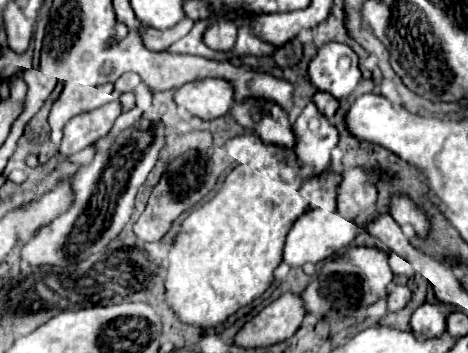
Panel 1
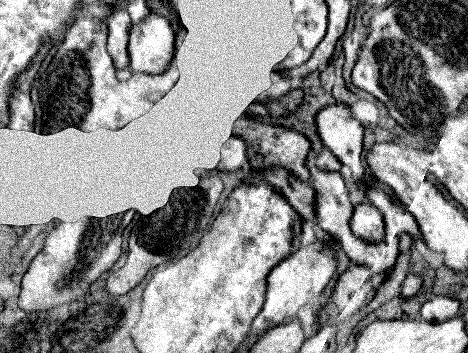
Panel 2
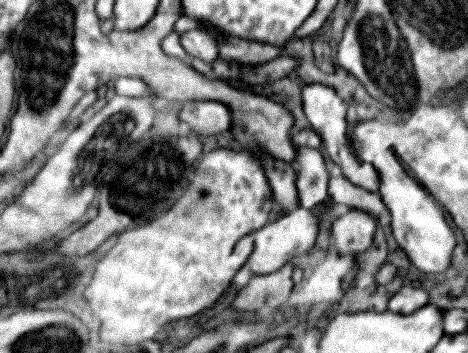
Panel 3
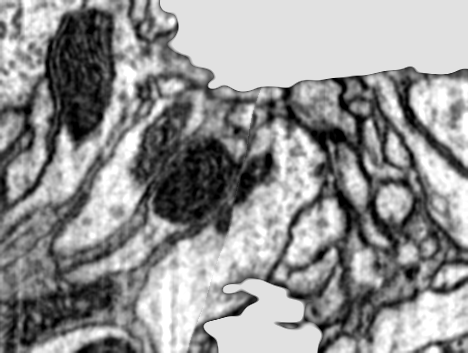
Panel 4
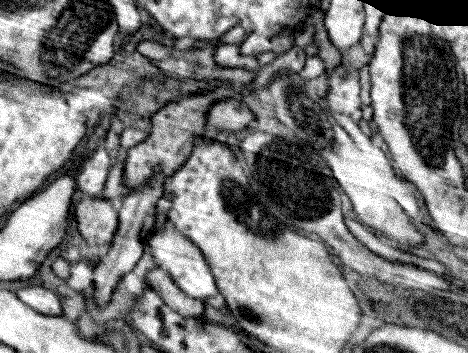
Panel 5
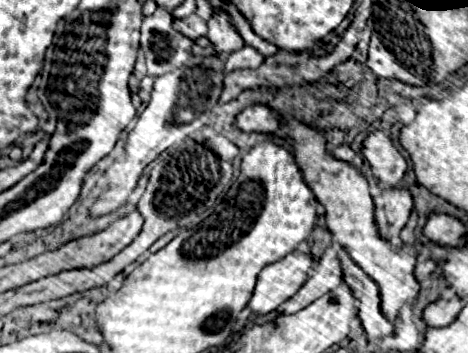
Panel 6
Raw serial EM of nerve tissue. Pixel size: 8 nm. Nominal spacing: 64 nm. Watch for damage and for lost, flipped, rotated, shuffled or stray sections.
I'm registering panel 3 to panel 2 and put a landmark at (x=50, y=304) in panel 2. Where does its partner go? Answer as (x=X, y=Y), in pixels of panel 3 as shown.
(x=17, y=256)

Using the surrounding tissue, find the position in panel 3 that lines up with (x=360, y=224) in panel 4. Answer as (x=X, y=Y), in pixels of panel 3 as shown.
(x=323, y=239)

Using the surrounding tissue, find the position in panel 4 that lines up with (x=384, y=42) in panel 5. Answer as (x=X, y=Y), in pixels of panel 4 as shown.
(x=129, y=16)

